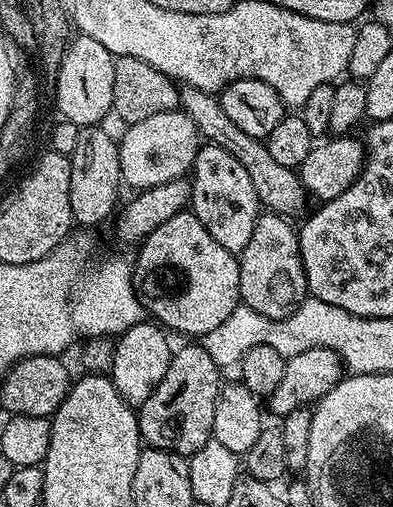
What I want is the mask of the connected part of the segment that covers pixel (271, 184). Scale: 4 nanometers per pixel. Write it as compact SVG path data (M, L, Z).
M182 86L180 93L180 106L185 114L191 117L191 121L195 121L202 140L227 149L227 153L231 153L231 157L238 159L243 164L243 169L247 169L251 185L255 185L258 204L262 208L286 217L294 217L293 215L299 214L304 209L307 192L301 184L300 174L292 167L284 167L276 161L271 161L271 153L267 153L264 142L255 137L247 137L243 129L237 128L228 119L227 113L223 113L221 100L214 92Z

